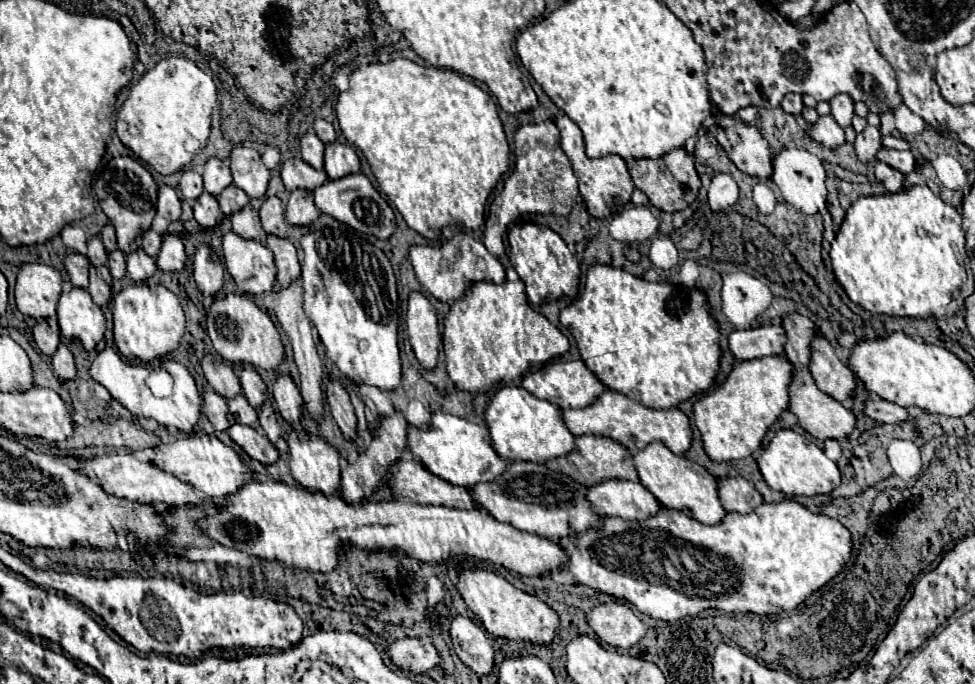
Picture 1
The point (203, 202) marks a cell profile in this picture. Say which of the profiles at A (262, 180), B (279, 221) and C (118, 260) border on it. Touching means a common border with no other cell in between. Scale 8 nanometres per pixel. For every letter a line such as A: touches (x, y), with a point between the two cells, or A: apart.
A: apart
B: apart
C: apart

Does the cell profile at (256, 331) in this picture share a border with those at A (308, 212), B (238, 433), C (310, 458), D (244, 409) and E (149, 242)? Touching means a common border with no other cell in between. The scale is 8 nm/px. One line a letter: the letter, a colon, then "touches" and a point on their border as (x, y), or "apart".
A: apart
B: apart
C: apart
D: apart
E: apart

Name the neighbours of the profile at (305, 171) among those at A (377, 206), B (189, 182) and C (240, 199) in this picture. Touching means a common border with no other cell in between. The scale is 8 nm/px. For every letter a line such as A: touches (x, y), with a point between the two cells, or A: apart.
A: touches (319, 184)
B: apart
C: apart

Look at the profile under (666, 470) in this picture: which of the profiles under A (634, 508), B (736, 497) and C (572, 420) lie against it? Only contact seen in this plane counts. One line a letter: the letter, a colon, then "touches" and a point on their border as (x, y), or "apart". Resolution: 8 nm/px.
A: touches (651, 493)
B: touches (719, 498)
C: touches (663, 445)

